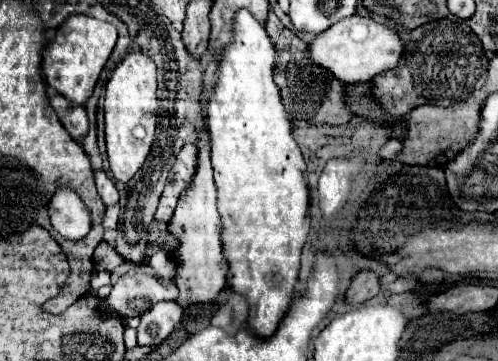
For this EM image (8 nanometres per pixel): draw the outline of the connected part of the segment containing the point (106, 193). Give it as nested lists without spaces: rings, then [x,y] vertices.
[[[103,169],[95,171],[95,181],[97,181],[97,191],[99,191],[99,195],[101,195],[101,199],[103,199],[105,205],[113,205],[113,203],[119,201],[117,187],[115,187],[113,179],[109,179]]]

